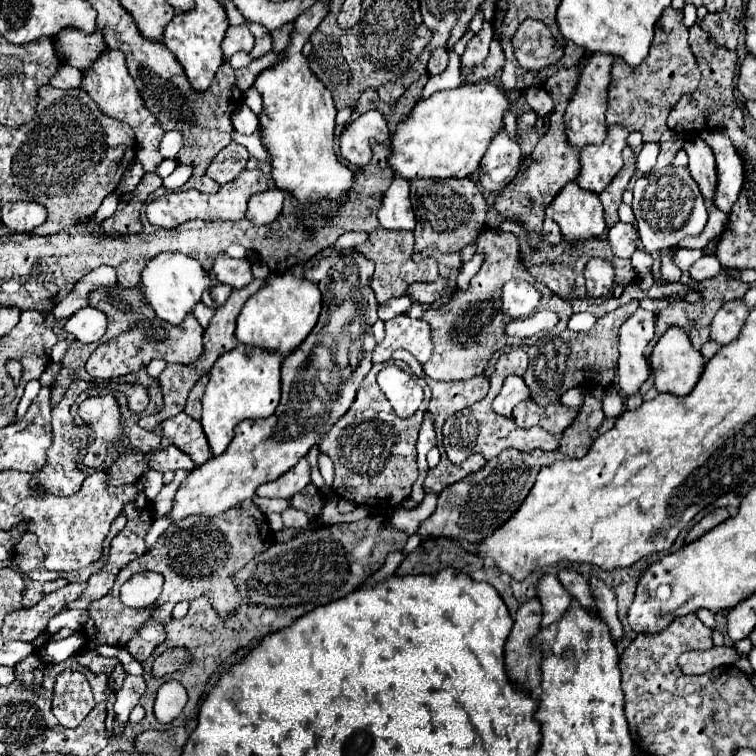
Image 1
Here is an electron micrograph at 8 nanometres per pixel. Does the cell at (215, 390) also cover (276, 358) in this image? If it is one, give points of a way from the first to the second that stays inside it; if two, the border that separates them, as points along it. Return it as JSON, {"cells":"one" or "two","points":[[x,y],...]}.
{"cells":"one","points":[[250,374],[263,378],[267,369]]}

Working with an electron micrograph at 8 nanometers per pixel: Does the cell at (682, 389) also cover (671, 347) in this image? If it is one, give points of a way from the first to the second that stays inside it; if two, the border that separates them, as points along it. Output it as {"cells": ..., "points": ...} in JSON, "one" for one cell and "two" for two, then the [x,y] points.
{"cells":"one","points":[[680,368]]}

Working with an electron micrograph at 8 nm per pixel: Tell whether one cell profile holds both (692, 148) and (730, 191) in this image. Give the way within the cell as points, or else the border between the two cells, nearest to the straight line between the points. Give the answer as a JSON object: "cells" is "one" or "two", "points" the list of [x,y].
{"cells":"two","points":[[699,137],[706,141],[706,143],[714,150],[716,156],[717,187],[716,194],[713,196],[713,202],[715,203],[715,206]]}

